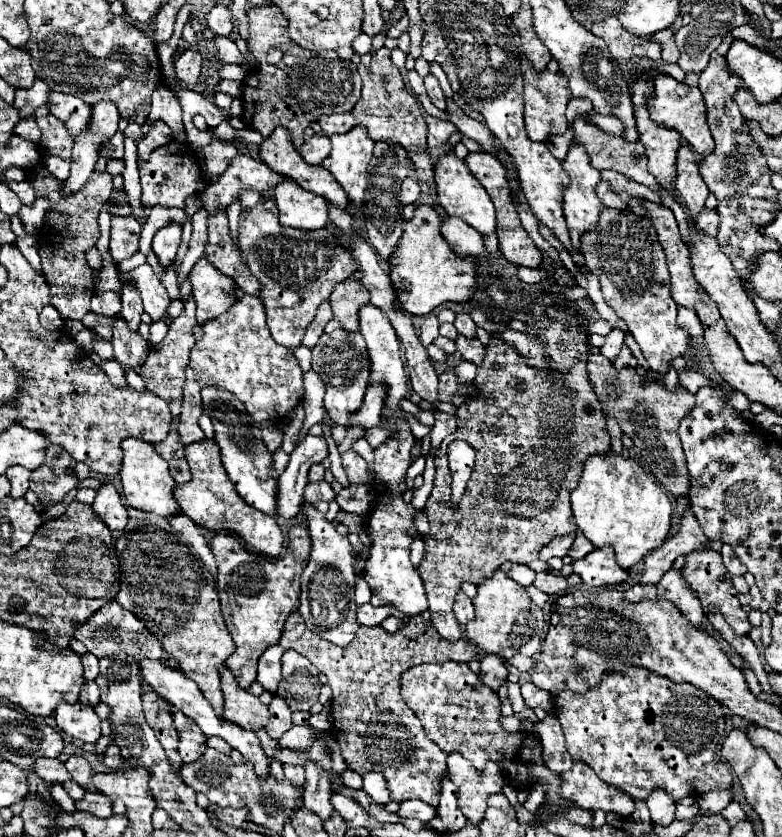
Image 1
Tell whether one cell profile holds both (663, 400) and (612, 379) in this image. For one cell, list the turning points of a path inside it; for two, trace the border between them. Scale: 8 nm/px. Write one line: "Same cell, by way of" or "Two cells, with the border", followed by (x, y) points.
Same cell, by way of (638, 392)

